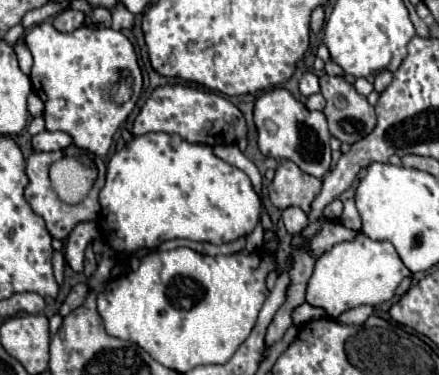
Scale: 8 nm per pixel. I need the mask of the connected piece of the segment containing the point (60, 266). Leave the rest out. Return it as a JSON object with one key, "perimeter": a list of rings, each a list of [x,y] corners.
{"perimeter":[[[61,251],[53,253],[53,269],[55,269],[55,279],[59,285],[63,285],[63,269],[65,269],[65,257]]]}

